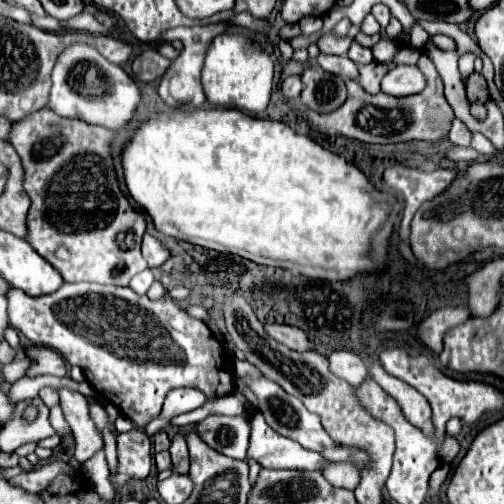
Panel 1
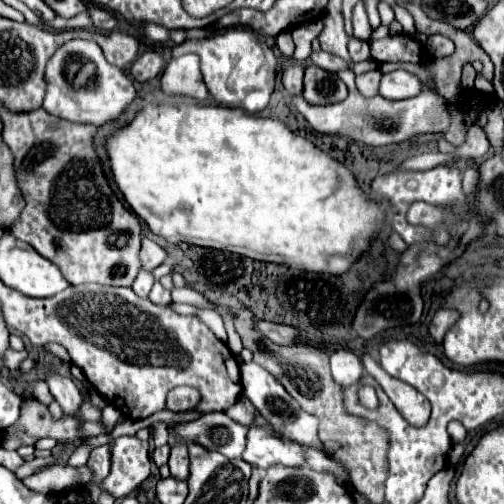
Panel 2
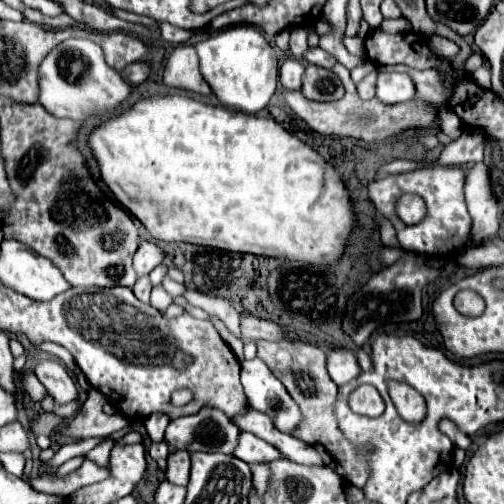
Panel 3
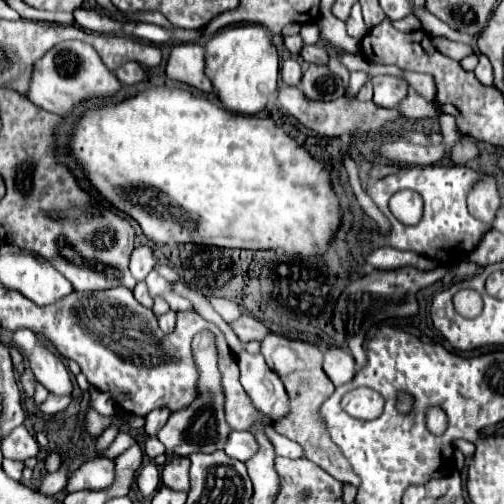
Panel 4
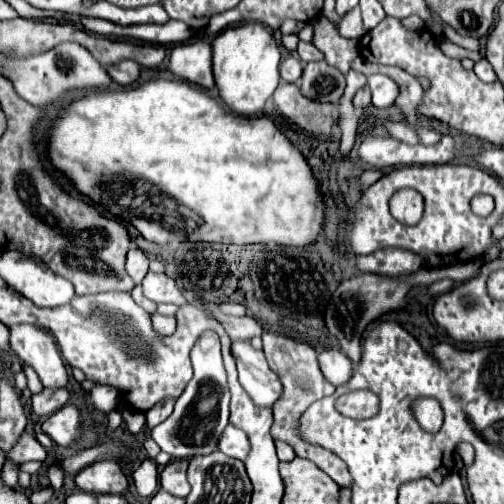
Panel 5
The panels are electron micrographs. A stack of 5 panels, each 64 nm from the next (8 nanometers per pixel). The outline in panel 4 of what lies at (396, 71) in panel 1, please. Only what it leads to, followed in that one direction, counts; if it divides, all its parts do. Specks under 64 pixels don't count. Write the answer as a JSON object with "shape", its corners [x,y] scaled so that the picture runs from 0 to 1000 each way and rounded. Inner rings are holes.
{"shape":[[[746,151],[742,167],[742,202],[762,214],[786,214],[810,187],[810,163],[790,151]]]}

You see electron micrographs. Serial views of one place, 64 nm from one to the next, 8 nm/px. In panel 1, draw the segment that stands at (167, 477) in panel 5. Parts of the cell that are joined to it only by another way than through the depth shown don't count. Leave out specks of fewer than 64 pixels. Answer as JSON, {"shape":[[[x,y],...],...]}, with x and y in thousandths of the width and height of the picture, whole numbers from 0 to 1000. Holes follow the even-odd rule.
{"shape":[[[357,857],[341,869],[337,905],[341,905],[341,921],[345,921],[349,937],[373,940],[373,889],[369,889],[369,873]]]}

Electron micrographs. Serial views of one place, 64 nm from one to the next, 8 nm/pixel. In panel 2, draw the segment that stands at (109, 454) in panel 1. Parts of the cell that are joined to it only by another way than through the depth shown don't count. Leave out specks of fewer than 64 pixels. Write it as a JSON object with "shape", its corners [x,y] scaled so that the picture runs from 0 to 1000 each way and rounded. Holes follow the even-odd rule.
{"shape":[[[206,810],[202,813],[202,833],[206,833],[206,841],[210,841],[210,861],[222,861],[222,853],[226,853],[226,841],[238,833],[238,817],[230,813],[230,810]]]}

